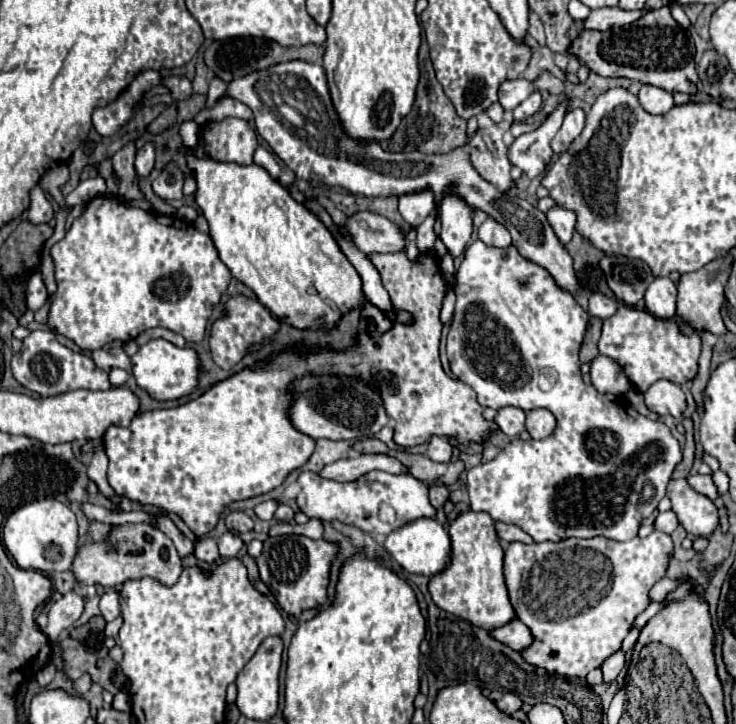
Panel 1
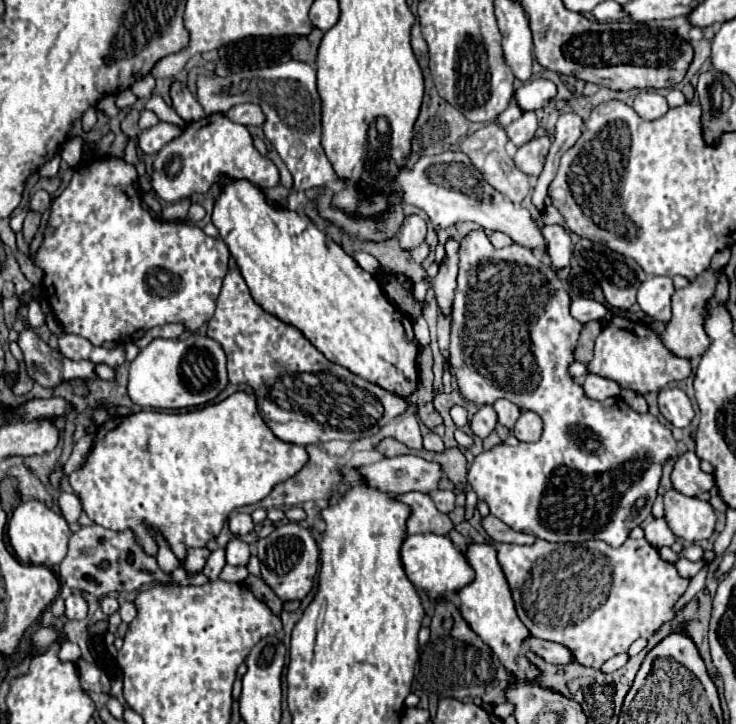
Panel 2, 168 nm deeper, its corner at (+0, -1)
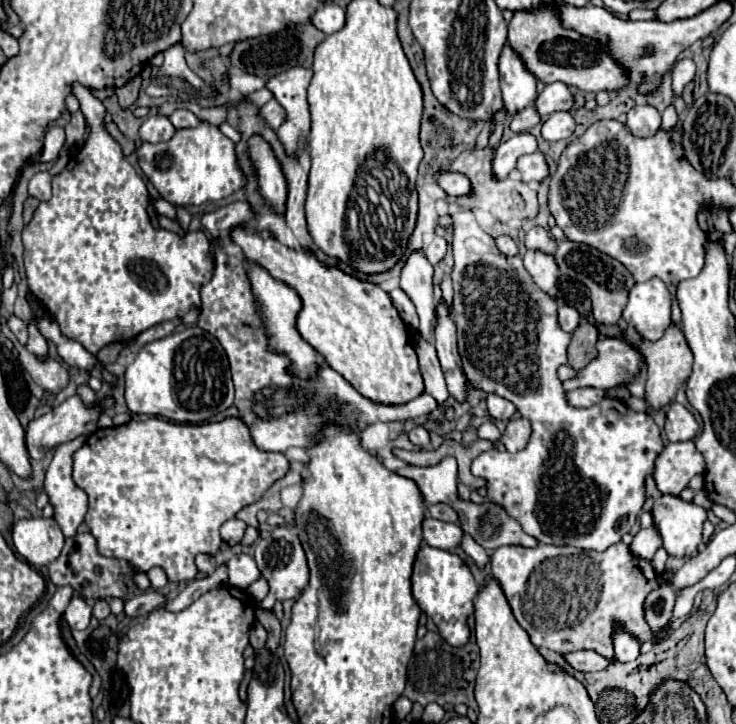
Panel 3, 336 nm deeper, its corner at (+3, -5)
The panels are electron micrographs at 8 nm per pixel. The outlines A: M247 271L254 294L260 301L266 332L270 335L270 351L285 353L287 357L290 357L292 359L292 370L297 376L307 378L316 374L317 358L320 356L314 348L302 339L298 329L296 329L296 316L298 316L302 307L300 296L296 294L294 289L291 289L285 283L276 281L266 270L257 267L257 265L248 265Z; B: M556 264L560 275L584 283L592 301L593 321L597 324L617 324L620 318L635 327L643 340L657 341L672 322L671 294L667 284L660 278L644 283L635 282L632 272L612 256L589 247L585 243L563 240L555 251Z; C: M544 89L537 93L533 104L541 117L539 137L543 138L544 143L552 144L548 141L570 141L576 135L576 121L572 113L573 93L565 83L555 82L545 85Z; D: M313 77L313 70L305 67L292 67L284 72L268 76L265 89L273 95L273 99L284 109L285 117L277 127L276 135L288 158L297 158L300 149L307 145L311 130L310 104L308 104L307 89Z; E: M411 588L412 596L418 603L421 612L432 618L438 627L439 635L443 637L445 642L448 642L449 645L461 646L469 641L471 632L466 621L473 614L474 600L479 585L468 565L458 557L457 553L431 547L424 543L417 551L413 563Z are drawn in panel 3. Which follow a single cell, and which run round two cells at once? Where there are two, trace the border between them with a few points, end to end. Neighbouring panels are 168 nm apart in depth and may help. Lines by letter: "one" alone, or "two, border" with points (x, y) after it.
A: one
B: two, border (635, 282), (628, 293), (627, 303), (621, 312), (622, 316)
C: two, border (571, 111), (555, 110), (542, 121)
D: one
E: one

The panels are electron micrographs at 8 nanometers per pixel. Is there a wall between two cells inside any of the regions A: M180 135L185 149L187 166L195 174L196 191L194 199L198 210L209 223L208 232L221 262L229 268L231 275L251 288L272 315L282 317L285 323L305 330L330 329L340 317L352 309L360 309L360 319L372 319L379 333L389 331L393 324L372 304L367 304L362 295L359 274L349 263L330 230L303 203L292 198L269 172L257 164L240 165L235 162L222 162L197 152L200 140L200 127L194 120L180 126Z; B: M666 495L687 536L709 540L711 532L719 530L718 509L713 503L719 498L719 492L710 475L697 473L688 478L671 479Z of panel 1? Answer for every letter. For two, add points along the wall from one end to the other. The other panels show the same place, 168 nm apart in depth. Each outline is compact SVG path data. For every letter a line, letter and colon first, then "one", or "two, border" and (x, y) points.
A: one
B: two, border (687, 478), (686, 480), (693, 488), (706, 495), (712, 501)

